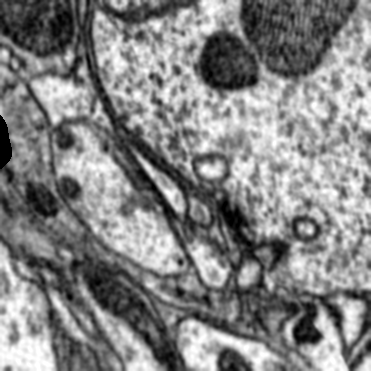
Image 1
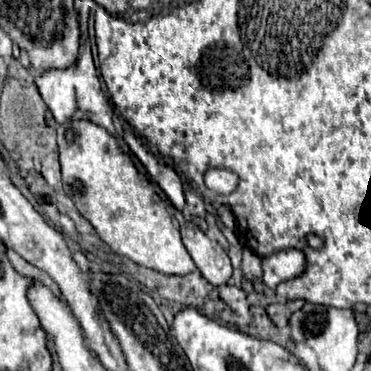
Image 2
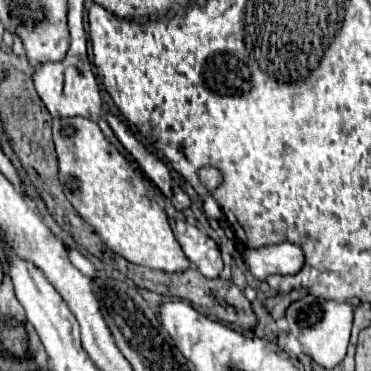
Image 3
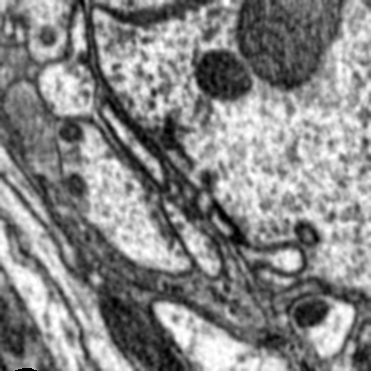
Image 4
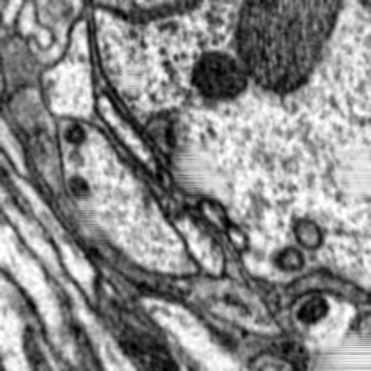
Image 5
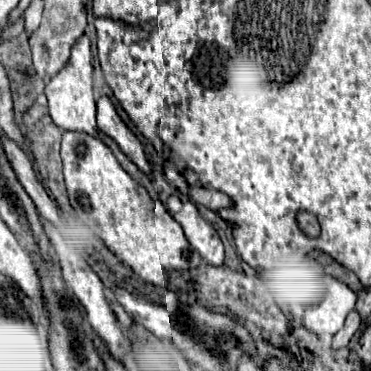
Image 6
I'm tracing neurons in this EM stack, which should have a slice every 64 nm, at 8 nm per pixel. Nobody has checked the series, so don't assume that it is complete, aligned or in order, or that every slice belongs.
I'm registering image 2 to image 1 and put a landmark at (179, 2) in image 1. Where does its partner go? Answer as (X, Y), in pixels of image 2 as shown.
(176, 4)

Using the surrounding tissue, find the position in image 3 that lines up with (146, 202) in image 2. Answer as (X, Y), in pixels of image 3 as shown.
(138, 197)

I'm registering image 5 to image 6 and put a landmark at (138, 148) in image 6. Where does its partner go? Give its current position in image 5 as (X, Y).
(136, 137)

